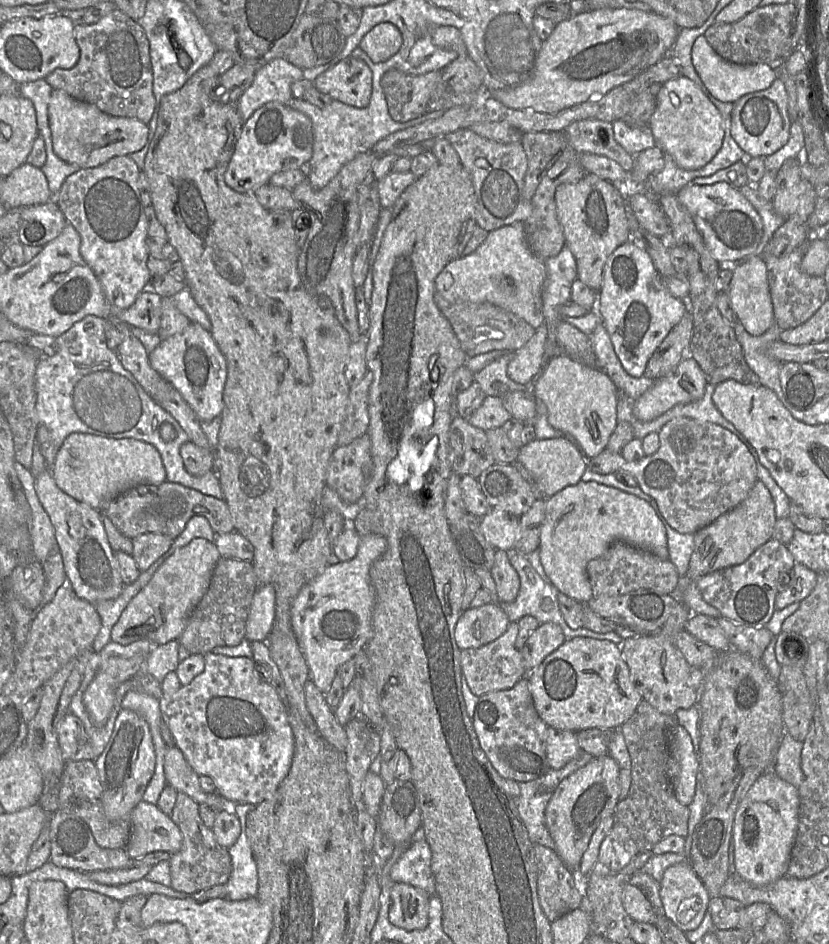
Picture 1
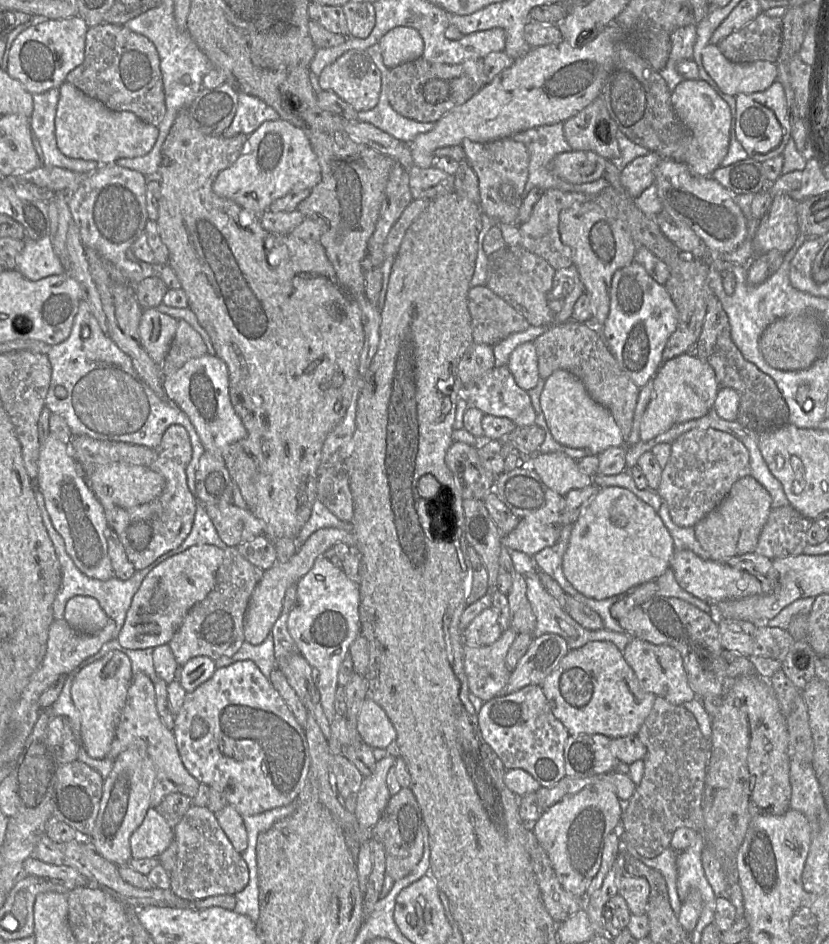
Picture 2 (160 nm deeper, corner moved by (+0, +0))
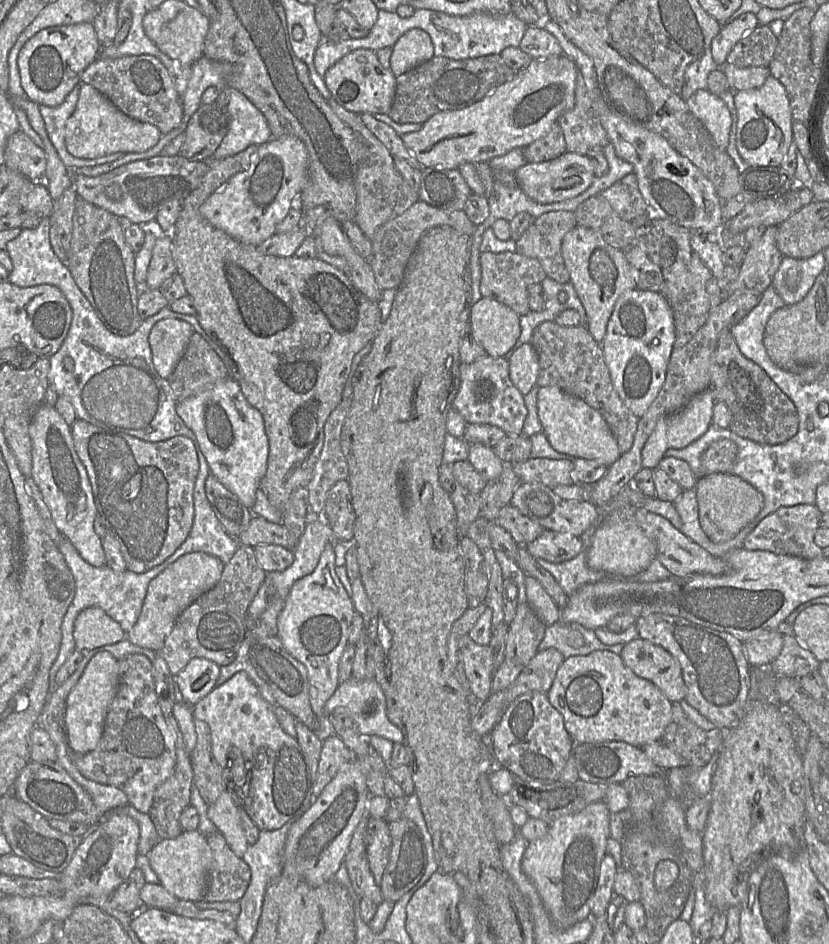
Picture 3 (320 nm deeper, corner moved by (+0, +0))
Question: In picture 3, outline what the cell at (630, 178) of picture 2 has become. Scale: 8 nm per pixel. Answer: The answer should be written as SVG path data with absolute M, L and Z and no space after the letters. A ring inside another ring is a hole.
M633 172L603 190L600 195L625 221L630 222L634 218L647 213L648 204L638 189L637 177Z

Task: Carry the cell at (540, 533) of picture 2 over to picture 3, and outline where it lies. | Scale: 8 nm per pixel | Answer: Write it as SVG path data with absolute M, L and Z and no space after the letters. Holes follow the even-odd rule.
M545 530L525 548L535 559L562 563L580 554L583 544L577 536Z

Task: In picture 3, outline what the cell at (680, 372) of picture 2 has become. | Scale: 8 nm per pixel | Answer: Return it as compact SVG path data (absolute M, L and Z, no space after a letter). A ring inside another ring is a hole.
M707 388L692 397L681 410L660 418L642 449L642 467L653 470L668 449L684 448L702 436L712 423L714 404L715 397Z

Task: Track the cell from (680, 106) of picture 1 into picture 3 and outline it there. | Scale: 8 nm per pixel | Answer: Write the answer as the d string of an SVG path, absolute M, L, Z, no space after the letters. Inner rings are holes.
M698 90L686 100L691 112L704 124L716 144L726 150L732 125L725 102L709 90Z

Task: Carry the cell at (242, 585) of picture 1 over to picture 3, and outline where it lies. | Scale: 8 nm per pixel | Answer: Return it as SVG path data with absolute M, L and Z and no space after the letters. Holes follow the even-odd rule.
M240 545L224 566L218 583L178 616L163 648L159 651L174 676L193 658L205 658L220 667L235 660L247 636L248 608L265 580L266 572L256 559L254 547Z

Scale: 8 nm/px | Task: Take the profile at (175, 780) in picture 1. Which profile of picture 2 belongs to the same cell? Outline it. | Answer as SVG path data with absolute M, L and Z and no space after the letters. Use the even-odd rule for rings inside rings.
M144 673L132 675L126 703L107 756L114 761L120 753L133 748L144 748L155 770L155 783L151 793L150 807L157 807L162 799L171 793L181 793L191 799L197 794L200 783L183 765L174 734L164 725L157 712L154 684Z

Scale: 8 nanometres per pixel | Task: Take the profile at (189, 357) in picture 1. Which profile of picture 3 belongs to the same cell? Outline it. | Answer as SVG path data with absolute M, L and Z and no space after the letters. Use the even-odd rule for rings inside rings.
M228 377L210 389L178 402L176 411L196 436L211 474L250 509L267 470L269 443L263 416L248 403L239 383Z

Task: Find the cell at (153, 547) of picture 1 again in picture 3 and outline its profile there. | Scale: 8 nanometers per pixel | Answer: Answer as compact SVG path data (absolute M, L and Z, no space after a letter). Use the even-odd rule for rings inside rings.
M77 418L71 425L71 436L73 439L75 451L85 466L89 481L91 483L98 518L102 520L112 536L118 541L120 551L126 562L127 569L135 573L144 573L149 569L162 564L187 539L194 521L193 493L196 477L199 471L199 462L192 441L186 436L175 436L159 442L144 441L122 432L95 426Z

